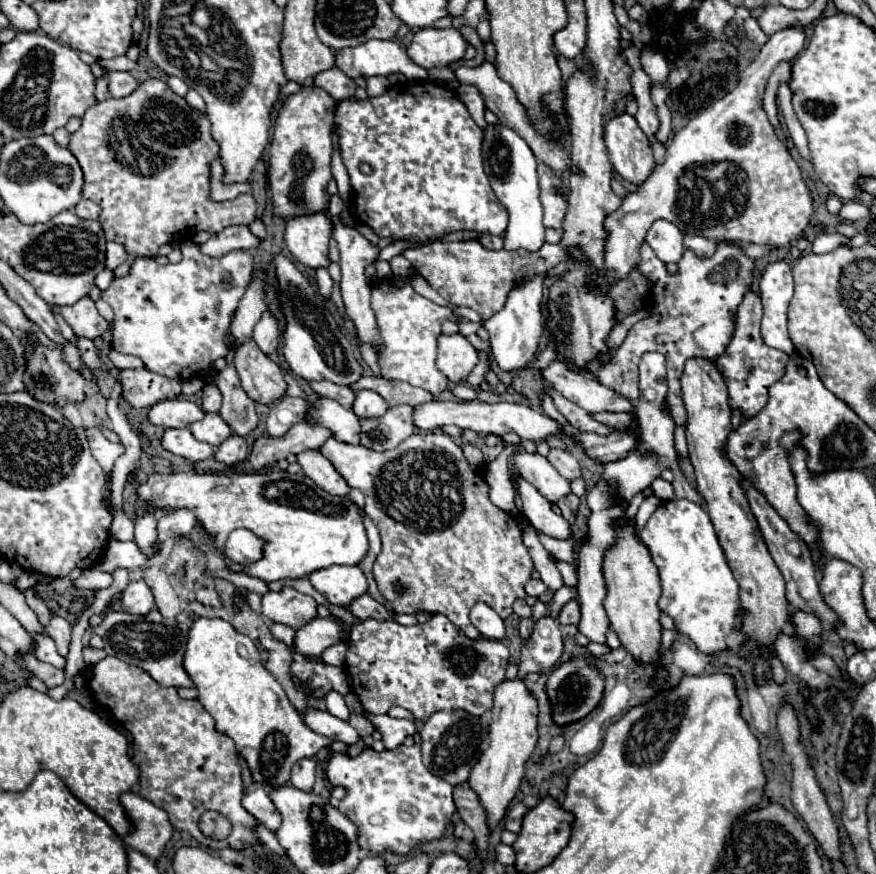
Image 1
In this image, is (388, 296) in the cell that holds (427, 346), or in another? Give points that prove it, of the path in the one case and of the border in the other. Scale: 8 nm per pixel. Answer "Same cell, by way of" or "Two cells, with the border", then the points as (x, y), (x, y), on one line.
Same cell, by way of (419, 344), (413, 308)

